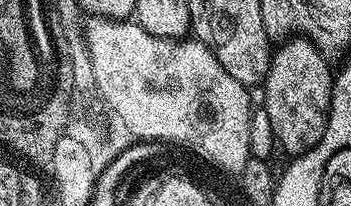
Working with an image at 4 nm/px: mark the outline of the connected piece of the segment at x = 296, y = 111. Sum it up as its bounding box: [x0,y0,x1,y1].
[263,36,335,156]

